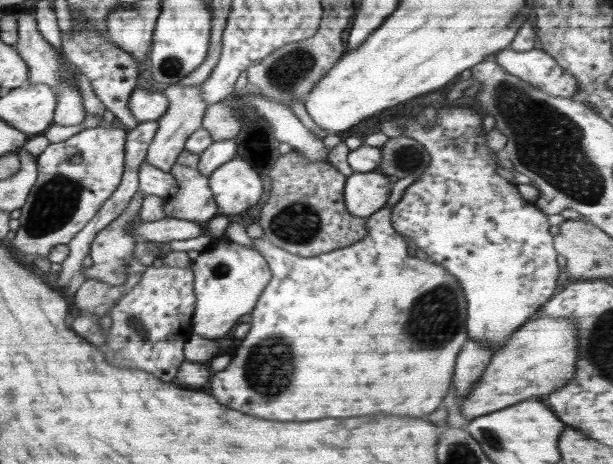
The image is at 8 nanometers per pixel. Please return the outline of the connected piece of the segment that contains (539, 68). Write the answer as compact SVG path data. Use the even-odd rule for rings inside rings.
M507 48L498 51L495 57L505 72L529 82L529 86L541 90L547 96L580 98L579 81L543 49L515 52Z

